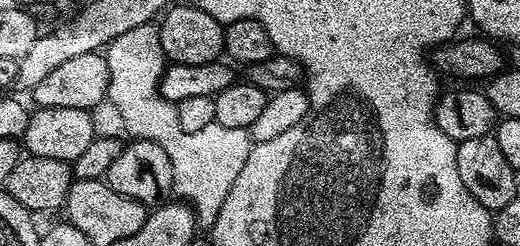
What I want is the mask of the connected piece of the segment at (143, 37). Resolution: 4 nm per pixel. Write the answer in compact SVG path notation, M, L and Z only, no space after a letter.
M155 23L134 26L134 30L126 30L126 34L118 34L118 38L114 38L114 42L108 44L106 55L110 66L107 103L112 104L113 110L120 115L120 120L132 140L154 142L154 146L162 146L162 150L166 150L166 158L170 158L172 191L175 199L189 204L192 213L196 215L196 223L201 229L211 229L218 218L218 210L222 210L222 202L226 202L226 194L230 194L230 186L234 186L234 178L238 178L242 166L246 166L246 158L253 145L247 131L214 123L194 134L186 134L186 130L178 126L175 103L162 98L160 93L160 79L166 67L166 57L160 41L160 30Z

